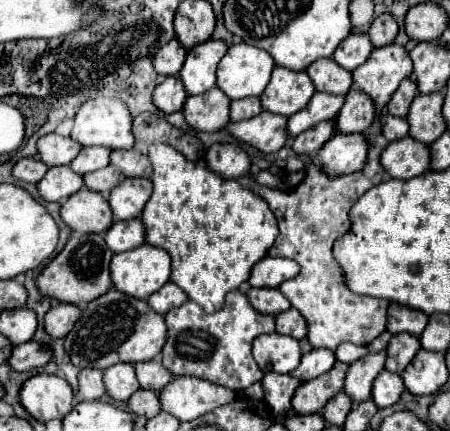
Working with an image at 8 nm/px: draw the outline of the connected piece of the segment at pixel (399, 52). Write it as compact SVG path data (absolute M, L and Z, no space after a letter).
M385 45L379 49L373 49L373 53L369 55L369 61L365 61L365 65L359 65L353 71L353 85L363 91L369 93L369 97L375 103L375 119L371 129L375 131L373 135L367 135L369 145L373 145L375 135L379 131L379 113L381 109L389 103L391 95L395 93L395 89L399 87L399 83L411 75L413 63L407 55L407 51L401 45Z

